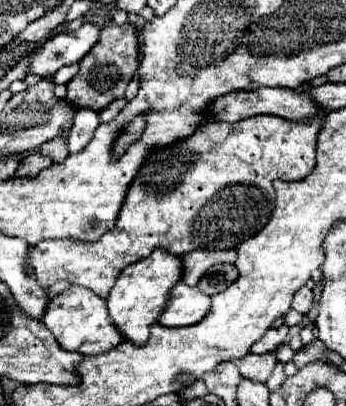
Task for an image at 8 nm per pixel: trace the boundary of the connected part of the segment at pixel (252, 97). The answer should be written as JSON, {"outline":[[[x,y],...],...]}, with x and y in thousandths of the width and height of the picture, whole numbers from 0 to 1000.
{"outline":[[[751,217],[746,227],[671,227],[665,236],[630,236],[618,256],[607,256],[607,276],[595,276],[601,296],[624,300],[688,300],[740,281],[792,281],[827,296],[884,296],[896,286],[931,281],[884,236],[884,227],[850,227],[832,217]]]}

